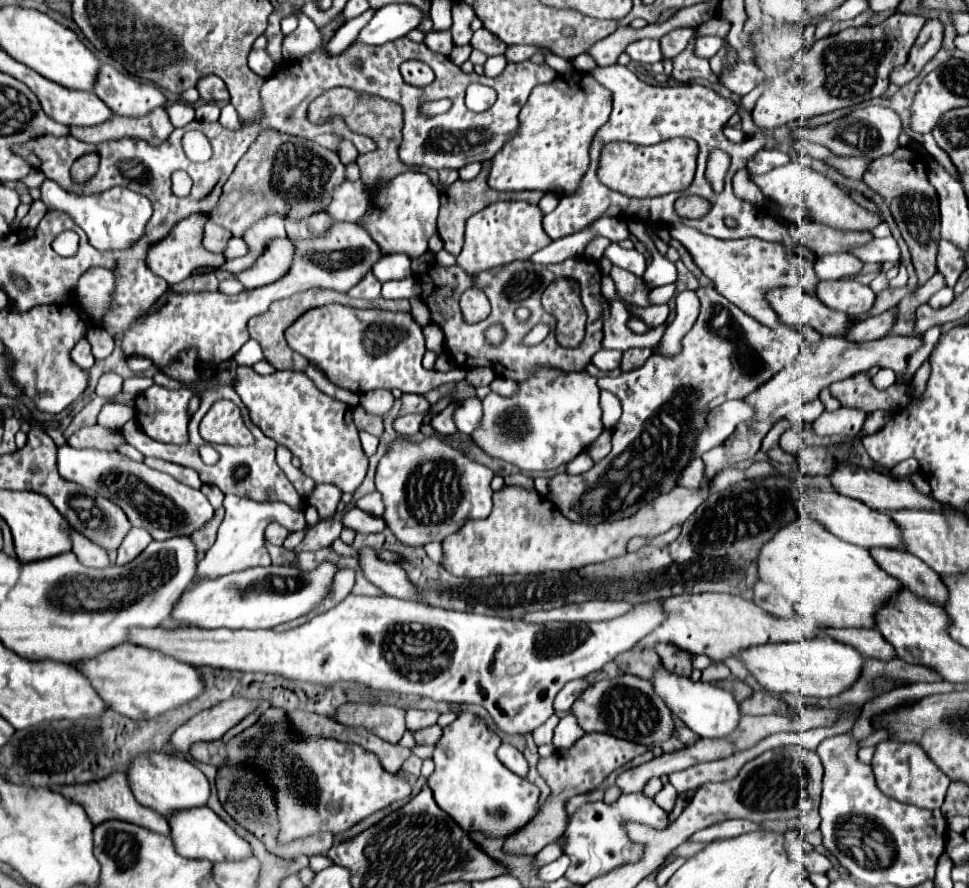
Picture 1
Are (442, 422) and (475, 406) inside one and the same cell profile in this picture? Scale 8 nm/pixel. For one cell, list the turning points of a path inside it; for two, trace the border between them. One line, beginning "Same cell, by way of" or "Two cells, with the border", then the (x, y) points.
Two cells, with the border (458, 431), (457, 426), (455, 425), (454, 412), (456, 411), (456, 408), (460, 406), (461, 401)

